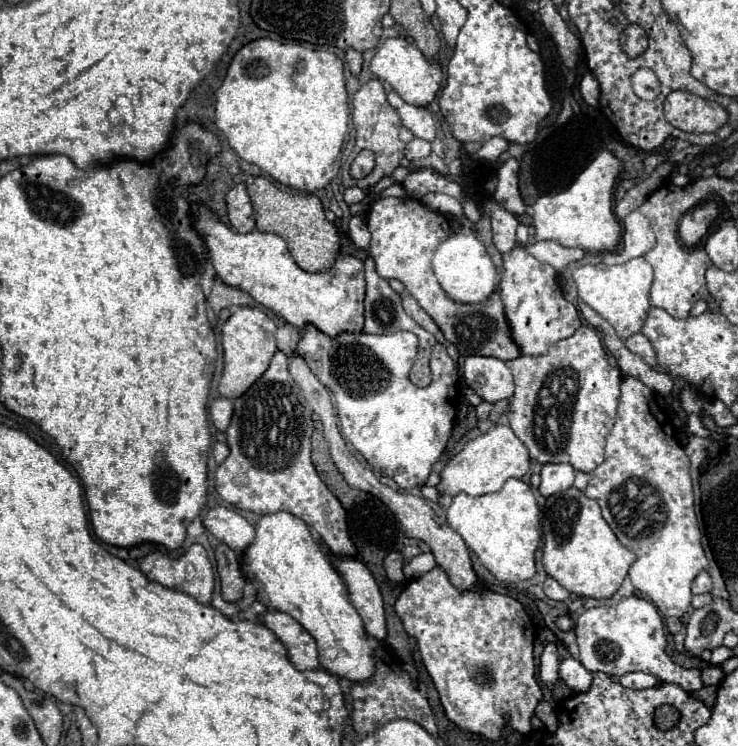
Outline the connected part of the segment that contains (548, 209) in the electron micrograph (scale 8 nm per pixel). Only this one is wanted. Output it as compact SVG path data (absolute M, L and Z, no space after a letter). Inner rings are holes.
M600 151L587 167L572 181L572 185L556 195L542 195L532 205L532 225L536 241L558 241L566 247L580 247L584 251L602 253L614 251L620 239L620 223L612 213L612 193L616 179L622 171L620 161L610 151ZM599 161L612 161L612 165L603 165Z

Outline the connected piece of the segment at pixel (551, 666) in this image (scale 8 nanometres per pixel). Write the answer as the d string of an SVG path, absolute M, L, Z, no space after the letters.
M548 643L540 655L540 679L542 683L558 681L558 651L552 643Z

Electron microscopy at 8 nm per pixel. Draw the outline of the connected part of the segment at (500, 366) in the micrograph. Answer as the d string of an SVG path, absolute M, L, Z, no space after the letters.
M472 355L464 361L464 381L484 401L496 403L514 395L512 373L504 361L496 357Z

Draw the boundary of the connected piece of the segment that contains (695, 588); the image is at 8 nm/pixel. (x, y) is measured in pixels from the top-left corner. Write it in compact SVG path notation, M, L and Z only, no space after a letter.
M702 571L692 583L692 593L710 593L710 589L712 589L710 575L706 571Z

